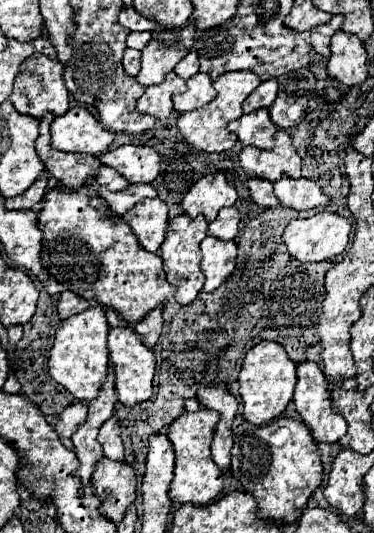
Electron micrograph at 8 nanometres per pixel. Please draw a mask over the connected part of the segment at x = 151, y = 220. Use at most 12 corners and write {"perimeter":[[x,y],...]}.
{"perimeter":[[139,202],[123,220],[147,252],[157,252],[167,232],[167,206]]}

